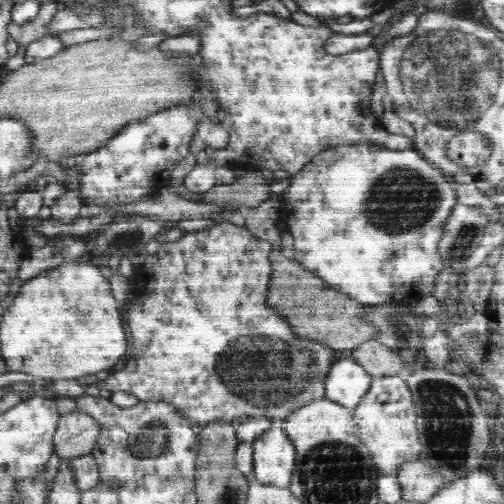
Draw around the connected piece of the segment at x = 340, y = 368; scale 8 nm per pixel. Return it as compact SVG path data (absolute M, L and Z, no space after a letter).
M341 354L324 380L325 397L352 410L369 391L373 379L352 356Z

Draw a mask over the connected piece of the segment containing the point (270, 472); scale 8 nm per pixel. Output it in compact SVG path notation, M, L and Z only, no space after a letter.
M279 423L272 426L253 442L253 479L260 483L272 483L280 488L289 488L296 464L294 443Z

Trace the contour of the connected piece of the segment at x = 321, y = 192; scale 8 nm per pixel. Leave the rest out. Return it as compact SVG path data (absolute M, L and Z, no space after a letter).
M358 143L357 145L340 145L330 147L328 150L316 154L301 172L296 175L288 175L290 186L278 197L282 206L279 208L281 220L286 220L288 230L294 239L294 250L296 261L300 261L304 268L308 268L314 274L326 281L330 287L338 289L340 292L352 297L355 301L365 305L378 305L388 302L402 302L406 305L414 303L423 296L430 296L434 292L436 286L436 276L446 269L444 259L438 256L438 247L436 244L440 242L440 236L444 234L444 226L448 222L448 216L452 212L452 208L456 206L455 187L452 182L448 182L448 176L444 172L440 172L432 161L426 159L416 150L388 150L388 147L372 146L370 144Z

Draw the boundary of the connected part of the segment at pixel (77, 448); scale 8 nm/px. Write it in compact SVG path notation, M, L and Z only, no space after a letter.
M75 409L59 418L53 450L60 462L90 453L95 448L100 425L94 417Z

